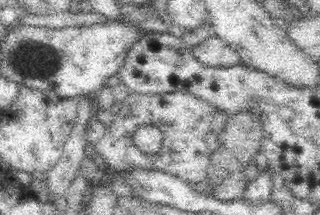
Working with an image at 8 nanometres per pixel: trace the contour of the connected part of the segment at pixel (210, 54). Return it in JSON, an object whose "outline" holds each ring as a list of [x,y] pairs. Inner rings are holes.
{"outline":[[[214,33],[193,49],[194,55],[207,65],[230,66],[241,62],[238,50]]]}

